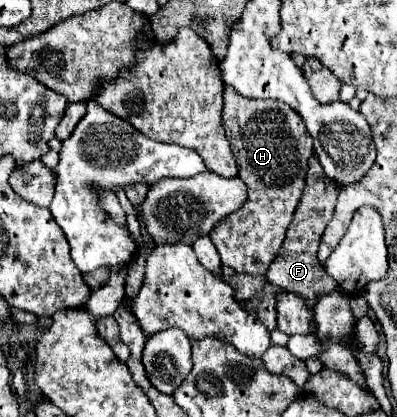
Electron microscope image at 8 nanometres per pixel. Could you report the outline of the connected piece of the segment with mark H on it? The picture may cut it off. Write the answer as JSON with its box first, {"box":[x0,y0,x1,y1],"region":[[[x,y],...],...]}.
{"box":[209,88,313,276],"region":[[[225,88],[223,102],[223,130],[231,142],[239,176],[245,180],[249,196],[241,210],[221,220],[209,236],[225,266],[243,274],[265,276],[269,264],[277,258],[285,232],[293,220],[293,212],[301,200],[307,160],[313,156],[313,138],[301,116],[297,116],[287,104],[243,98],[237,96],[233,88]]]}

